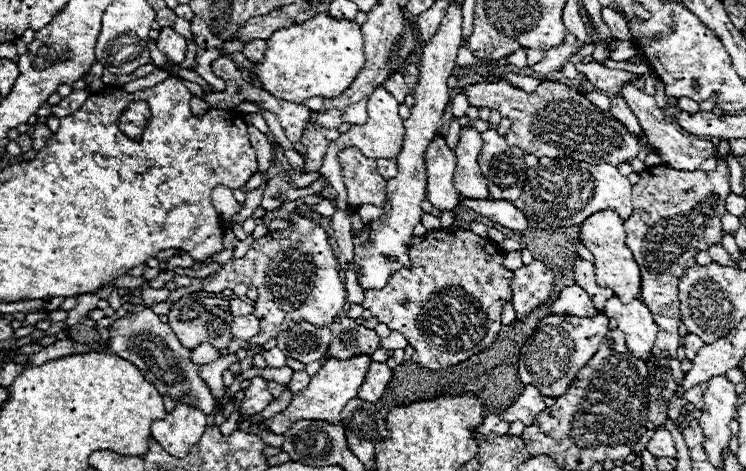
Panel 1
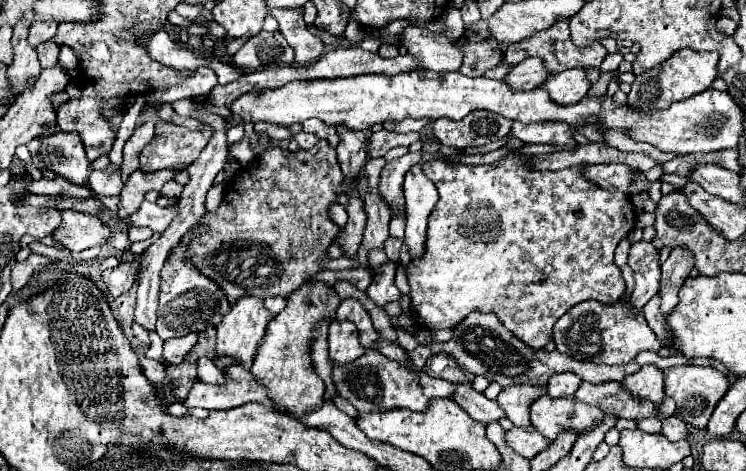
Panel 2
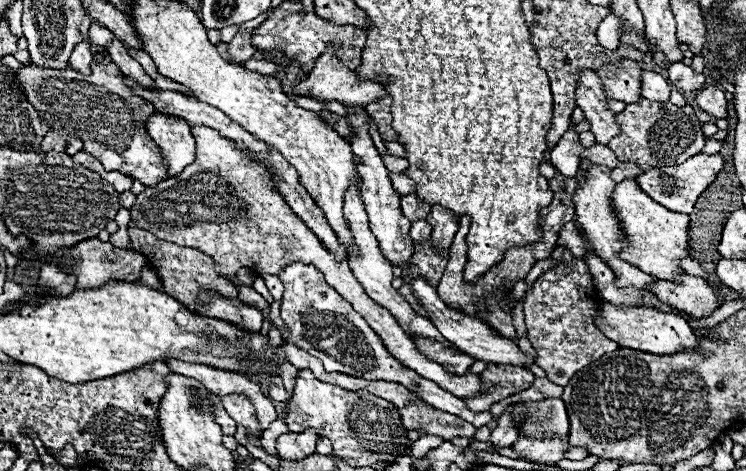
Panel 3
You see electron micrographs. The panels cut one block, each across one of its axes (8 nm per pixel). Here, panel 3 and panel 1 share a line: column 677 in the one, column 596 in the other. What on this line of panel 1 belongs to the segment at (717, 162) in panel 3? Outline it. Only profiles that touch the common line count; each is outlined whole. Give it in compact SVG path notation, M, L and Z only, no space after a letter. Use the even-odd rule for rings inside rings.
M542 158L538 168L528 168L526 184L518 200L514 200L516 208L520 208L530 224L530 228L560 228L560 226L576 226L584 222L590 214L600 210L614 210L622 220L634 212L632 208L632 186L628 178L624 178L618 168L612 164L584 164L574 160L560 158Z

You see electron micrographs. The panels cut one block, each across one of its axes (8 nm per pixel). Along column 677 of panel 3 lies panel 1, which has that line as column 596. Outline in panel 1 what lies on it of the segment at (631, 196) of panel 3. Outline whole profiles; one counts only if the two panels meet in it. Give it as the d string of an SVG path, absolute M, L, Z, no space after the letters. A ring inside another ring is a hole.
M602 210L602 212L588 216L580 224L580 232L582 232L582 244L594 254L594 268L596 268L598 284L612 288L614 294L624 302L638 298L640 296L640 270L630 248L626 246L622 218L614 210Z

